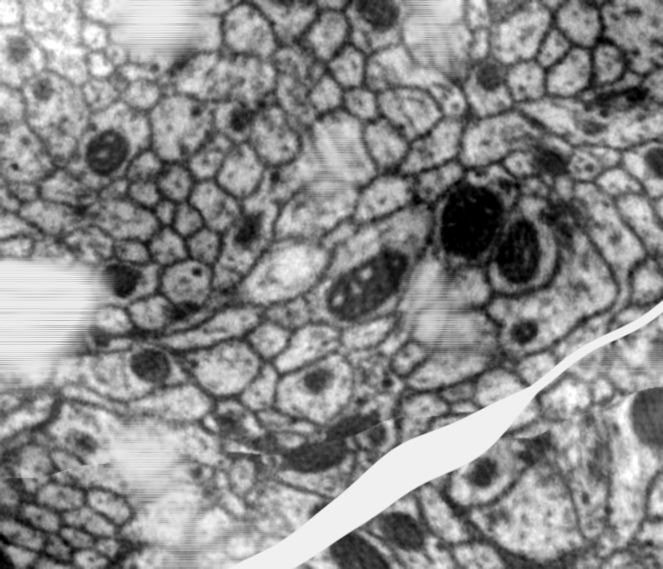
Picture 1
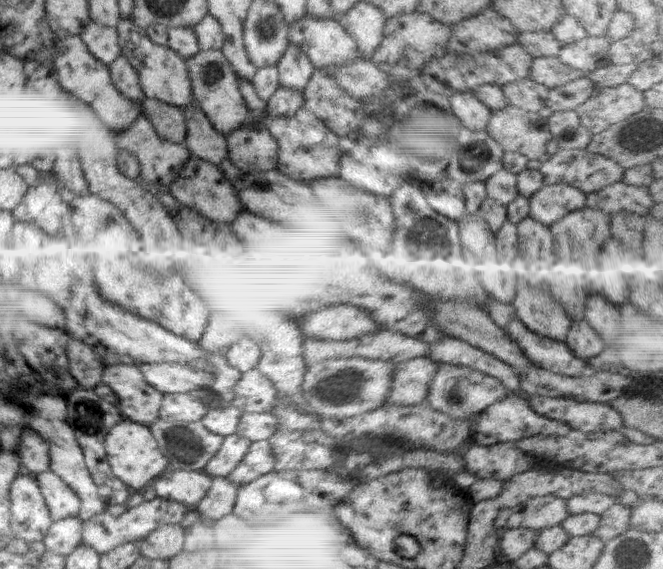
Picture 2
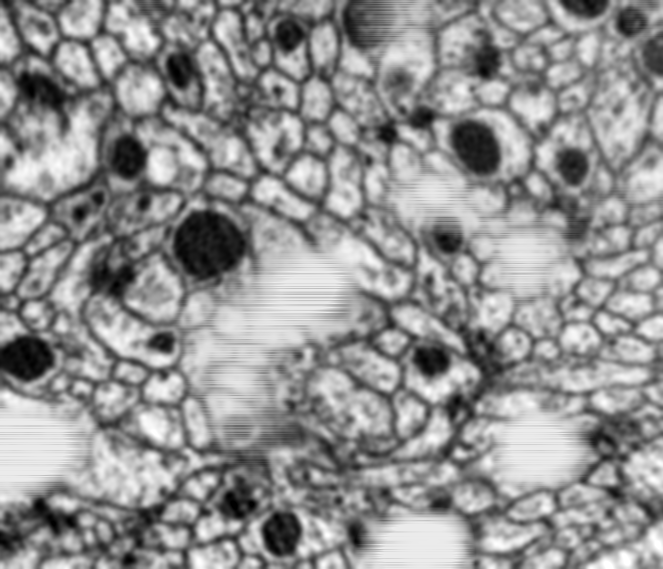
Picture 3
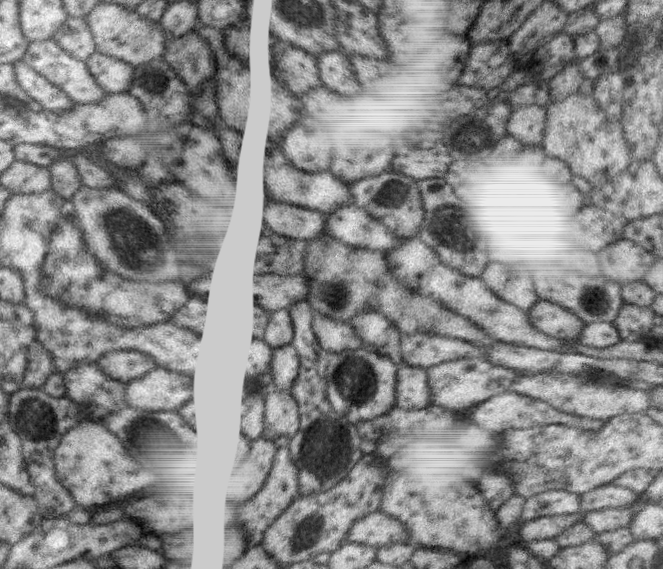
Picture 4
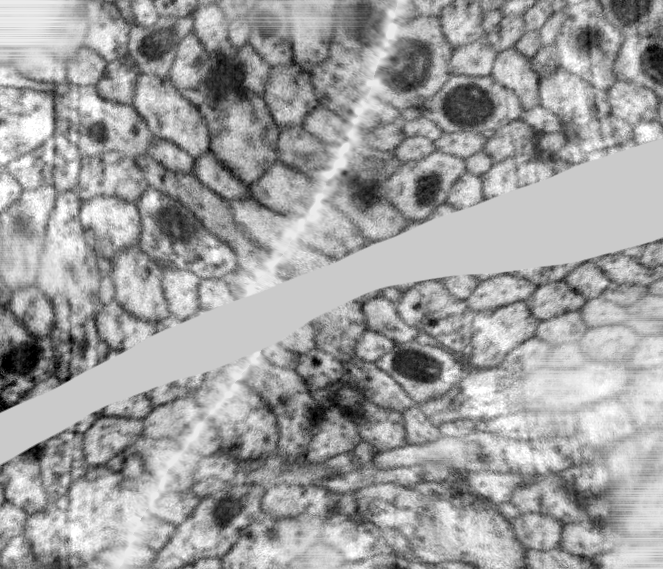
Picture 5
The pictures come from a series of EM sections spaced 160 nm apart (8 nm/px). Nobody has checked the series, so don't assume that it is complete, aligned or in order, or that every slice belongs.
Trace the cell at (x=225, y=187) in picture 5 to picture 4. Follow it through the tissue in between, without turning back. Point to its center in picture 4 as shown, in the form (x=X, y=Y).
(x=347, y=223)

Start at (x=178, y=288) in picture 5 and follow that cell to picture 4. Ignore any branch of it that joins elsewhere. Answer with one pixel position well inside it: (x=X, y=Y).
(x=271, y=292)

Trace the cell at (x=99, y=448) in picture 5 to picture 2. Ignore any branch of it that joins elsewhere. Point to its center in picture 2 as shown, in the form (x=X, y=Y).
(x=137, y=399)

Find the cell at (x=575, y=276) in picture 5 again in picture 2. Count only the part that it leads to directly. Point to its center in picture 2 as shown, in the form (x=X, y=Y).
(x=583, y=232)

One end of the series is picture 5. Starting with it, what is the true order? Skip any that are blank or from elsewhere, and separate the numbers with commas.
5, 3, 1, 4, 2

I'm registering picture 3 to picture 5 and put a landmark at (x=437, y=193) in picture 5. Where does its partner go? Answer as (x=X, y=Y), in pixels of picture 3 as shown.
(x=449, y=246)

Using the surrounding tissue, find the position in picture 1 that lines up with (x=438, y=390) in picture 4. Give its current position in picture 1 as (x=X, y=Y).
(x=242, y=382)

